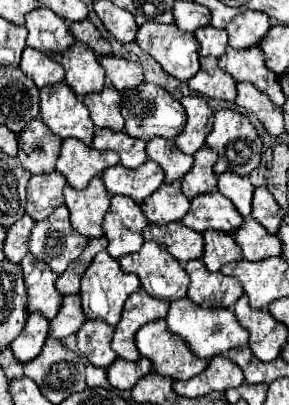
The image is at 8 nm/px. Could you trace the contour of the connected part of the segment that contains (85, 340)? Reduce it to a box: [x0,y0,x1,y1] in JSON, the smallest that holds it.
[77,321,115,369]

